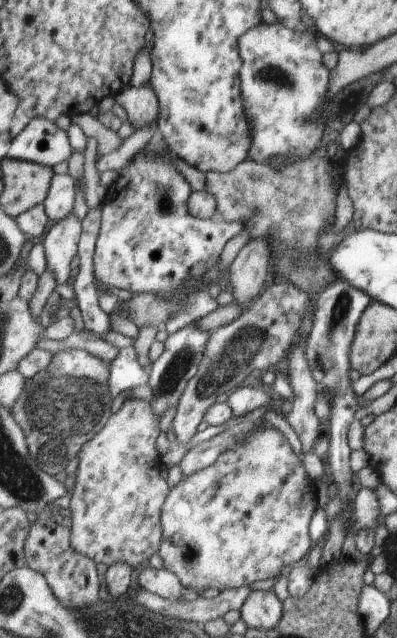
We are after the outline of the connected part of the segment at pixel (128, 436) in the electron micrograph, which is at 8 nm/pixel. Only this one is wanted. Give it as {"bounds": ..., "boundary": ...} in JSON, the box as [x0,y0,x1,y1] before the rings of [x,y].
{"bounds":[69,400,171,573],"boundary":[[[128,400],[92,440],[82,445],[77,454],[79,465],[69,505],[72,520],[70,542],[76,552],[91,558],[96,564],[102,562],[111,567],[116,563],[126,563],[137,573],[153,554],[159,552],[163,533],[161,508],[171,491],[160,476],[164,464],[156,449],[156,438],[161,432],[159,420],[146,400]]]}

